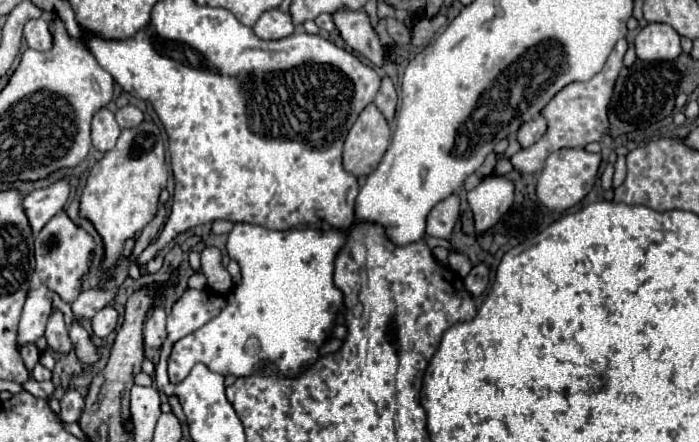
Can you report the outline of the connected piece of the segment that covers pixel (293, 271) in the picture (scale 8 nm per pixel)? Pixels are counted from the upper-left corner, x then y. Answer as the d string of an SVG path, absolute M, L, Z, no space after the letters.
M237 223L227 237L227 253L239 263L243 279L229 291L227 305L217 317L173 345L167 369L171 383L183 381L195 363L205 363L219 375L247 377L261 371L265 365L275 365L285 377L299 377L301 371L319 359L319 347L329 339L335 317L343 307L343 293L333 283L333 267L345 239L347 231L343 229L273 231L259 225Z

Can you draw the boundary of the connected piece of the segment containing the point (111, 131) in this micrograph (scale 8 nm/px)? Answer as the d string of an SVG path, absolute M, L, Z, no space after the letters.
M103 107L101 111L95 113L93 125L91 125L91 139L93 139L93 147L97 151L101 151L101 153L111 151L117 143L119 133L121 133L121 129L119 129L111 109Z

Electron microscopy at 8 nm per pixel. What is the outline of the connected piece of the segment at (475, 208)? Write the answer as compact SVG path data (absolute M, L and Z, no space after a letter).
M489 175L467 193L477 233L491 229L507 213L513 203L513 191L515 187L511 181L499 175Z

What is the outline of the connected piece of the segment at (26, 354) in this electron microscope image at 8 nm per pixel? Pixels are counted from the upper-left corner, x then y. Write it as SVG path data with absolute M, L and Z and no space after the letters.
M27 345L27 347L21 349L21 357L25 361L25 367L31 371L37 365L37 361L39 361L39 351L37 351L35 345Z

